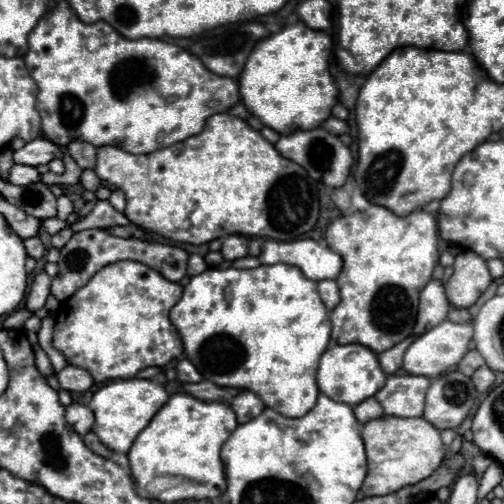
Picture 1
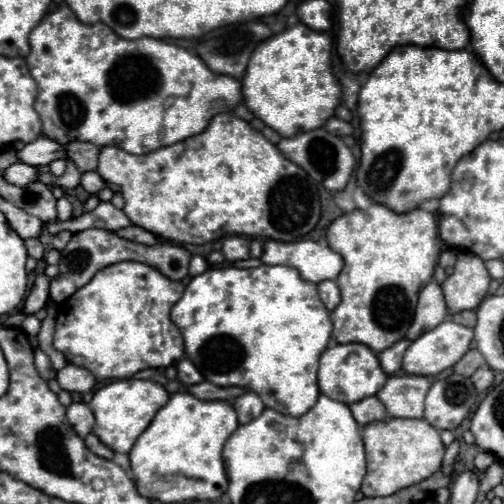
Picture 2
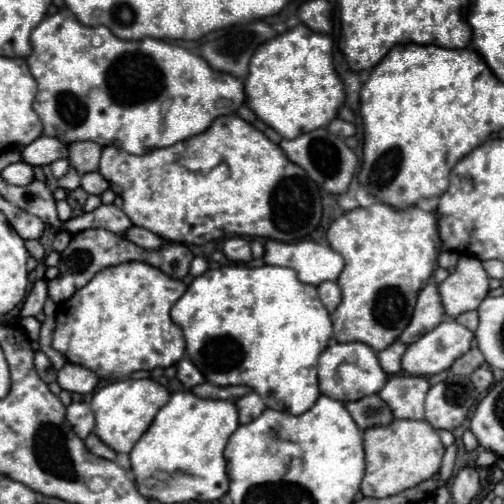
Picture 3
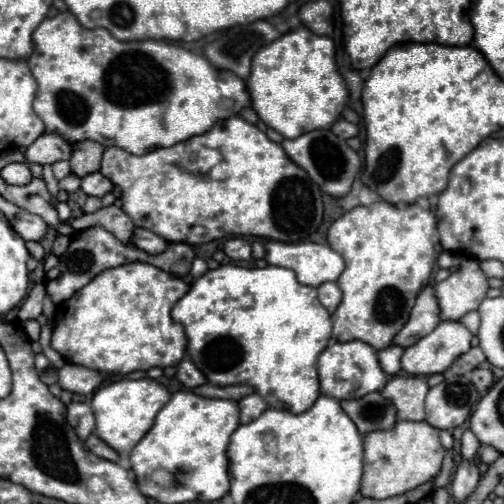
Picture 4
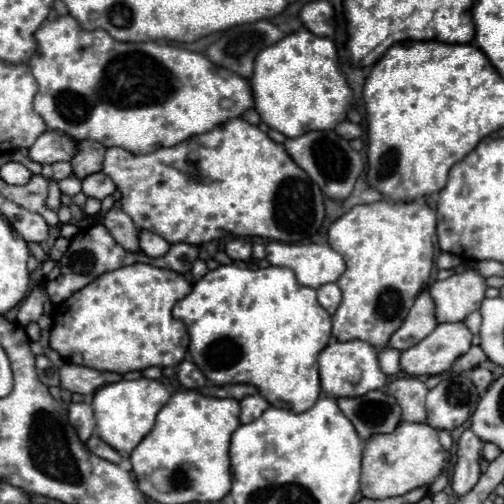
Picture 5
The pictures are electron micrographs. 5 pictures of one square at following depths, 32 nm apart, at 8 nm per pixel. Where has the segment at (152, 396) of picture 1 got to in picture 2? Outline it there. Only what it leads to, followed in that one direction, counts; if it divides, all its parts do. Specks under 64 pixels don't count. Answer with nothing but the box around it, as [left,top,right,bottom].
[88,378,168,452]

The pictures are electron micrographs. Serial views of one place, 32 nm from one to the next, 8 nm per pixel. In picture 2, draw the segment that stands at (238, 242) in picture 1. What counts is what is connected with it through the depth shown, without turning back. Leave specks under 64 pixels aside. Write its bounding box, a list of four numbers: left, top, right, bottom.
[222,236,250,262]

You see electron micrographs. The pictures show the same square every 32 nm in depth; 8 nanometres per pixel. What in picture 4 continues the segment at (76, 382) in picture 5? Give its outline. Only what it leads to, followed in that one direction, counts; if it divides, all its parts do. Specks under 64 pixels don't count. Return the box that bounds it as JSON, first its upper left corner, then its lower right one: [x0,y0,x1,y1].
[58,362,104,394]

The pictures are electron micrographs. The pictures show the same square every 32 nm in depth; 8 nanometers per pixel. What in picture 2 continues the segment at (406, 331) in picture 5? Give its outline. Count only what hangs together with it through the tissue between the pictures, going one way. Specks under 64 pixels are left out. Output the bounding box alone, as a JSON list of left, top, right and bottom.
[406,282,448,340]

